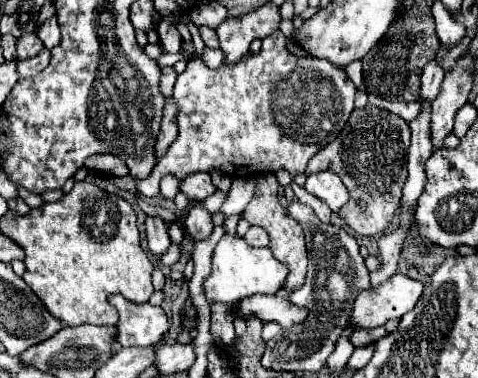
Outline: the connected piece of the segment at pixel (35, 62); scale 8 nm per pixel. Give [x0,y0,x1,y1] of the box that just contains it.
[16,49,50,79]

